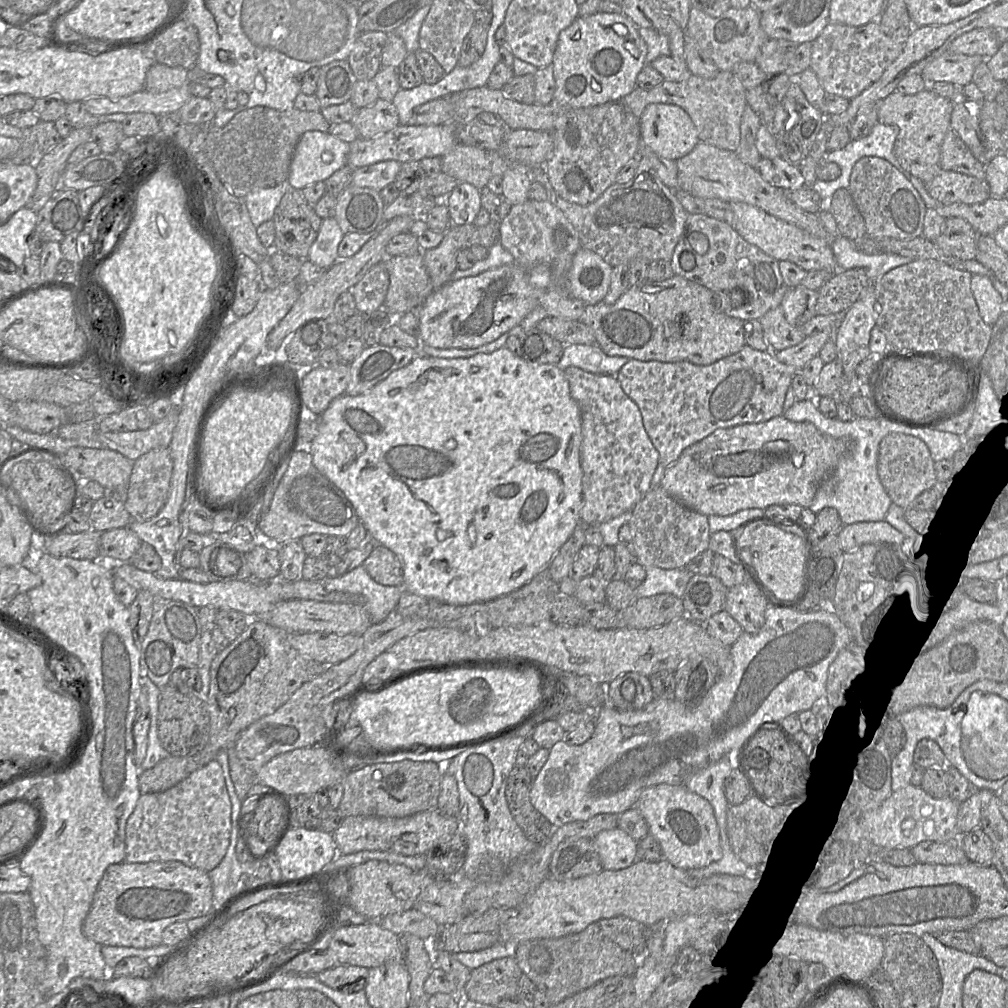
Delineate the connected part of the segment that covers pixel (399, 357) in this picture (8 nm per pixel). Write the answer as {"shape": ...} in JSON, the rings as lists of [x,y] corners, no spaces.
{"shape":[[[382,344],[366,347],[350,362],[350,381],[345,390],[349,396],[366,393],[390,373],[408,365],[418,350],[389,347]]]}

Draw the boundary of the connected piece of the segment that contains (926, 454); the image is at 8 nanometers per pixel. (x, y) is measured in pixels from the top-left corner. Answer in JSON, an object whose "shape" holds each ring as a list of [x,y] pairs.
{"shape":[[[890,433],[880,442],[877,462],[878,476],[892,503],[904,510],[936,483],[934,461],[926,444],[919,438],[902,433]]]}

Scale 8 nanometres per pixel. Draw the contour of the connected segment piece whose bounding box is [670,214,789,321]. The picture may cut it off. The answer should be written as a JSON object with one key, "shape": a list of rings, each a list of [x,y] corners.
{"shape":[[[706,214],[687,216],[670,263],[675,275],[718,294],[721,298],[718,311],[743,321],[760,319],[769,310],[778,307],[789,289],[776,259],[746,242],[728,223]]]}

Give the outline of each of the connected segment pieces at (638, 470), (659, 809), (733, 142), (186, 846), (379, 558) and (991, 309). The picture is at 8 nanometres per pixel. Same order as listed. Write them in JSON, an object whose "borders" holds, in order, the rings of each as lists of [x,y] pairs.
{"borders":[[[[575,366],[567,367],[564,373],[582,417],[580,520],[588,526],[599,525],[632,511],[647,494],[660,463],[659,452],[644,428],[639,407],[623,391],[616,376],[586,372]]],[[[658,784],[644,789],[634,806],[645,818],[649,833],[660,843],[663,858],[683,870],[702,868],[722,857],[720,835],[711,804],[684,785]]],[[[720,70],[714,78],[692,74],[684,81],[664,80],[652,89],[636,87],[620,101],[636,117],[640,118],[645,108],[653,103],[673,104],[681,107],[692,119],[701,142],[731,152],[740,145],[740,124],[746,102],[746,89],[731,71]]],[[[214,759],[166,791],[140,795],[126,822],[123,862],[179,861],[209,872],[224,858],[230,834],[231,801],[222,768]]],[[[375,545],[362,564],[370,577],[385,586],[404,586],[403,568],[398,556],[382,545]]],[[[972,275],[970,287],[982,320],[992,327],[1004,311],[1001,296],[987,276]]]]}

